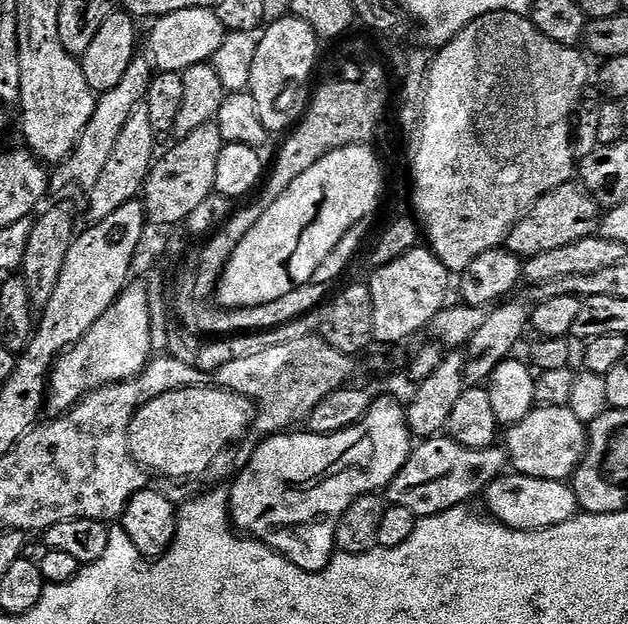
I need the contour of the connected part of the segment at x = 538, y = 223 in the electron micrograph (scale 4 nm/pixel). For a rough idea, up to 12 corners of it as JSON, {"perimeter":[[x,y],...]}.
{"perimeter":[[582,182],[549,190],[505,247],[526,258],[596,235],[601,205]]}

